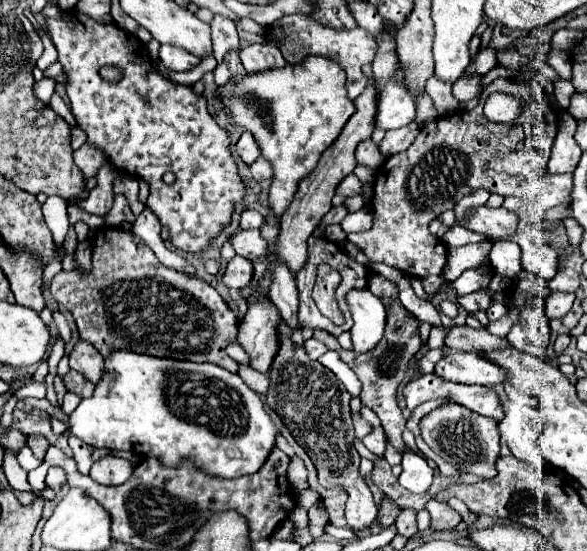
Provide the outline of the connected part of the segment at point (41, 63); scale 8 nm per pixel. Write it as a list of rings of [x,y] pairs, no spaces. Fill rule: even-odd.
[[[39,28],[39,30],[37,30],[37,34],[41,34],[41,36],[43,36],[41,40],[43,40],[43,44],[45,44],[45,52],[43,52],[43,56],[37,60],[37,68],[45,70],[49,64],[57,62],[57,50],[55,50],[55,46],[53,46],[51,38],[47,36],[47,32],[45,32],[43,28]]]

